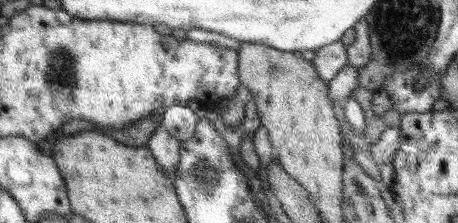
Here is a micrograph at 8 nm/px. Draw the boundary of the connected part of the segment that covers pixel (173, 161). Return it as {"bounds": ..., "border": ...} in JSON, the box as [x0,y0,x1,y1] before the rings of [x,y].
{"bounds":[148,125,179,180],"border":[[[156,125],[156,131],[150,139],[148,139],[148,148],[156,162],[162,165],[162,171],[164,175],[174,180],[174,171],[176,171],[176,165],[178,165],[178,147],[179,140],[172,137],[164,125]]]}

